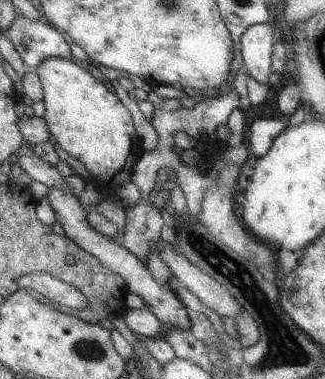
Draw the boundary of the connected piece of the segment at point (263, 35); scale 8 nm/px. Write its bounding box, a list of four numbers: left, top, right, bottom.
[240,24,274,83]

